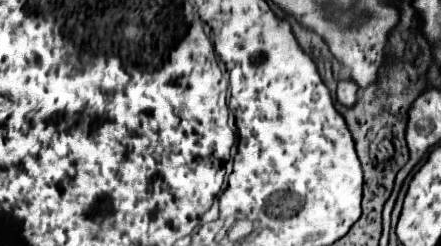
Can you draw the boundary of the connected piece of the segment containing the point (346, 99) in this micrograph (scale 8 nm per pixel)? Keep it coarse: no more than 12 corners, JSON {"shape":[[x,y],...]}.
{"shape":[[340,80],[336,98],[350,108],[356,102],[358,84]]}

